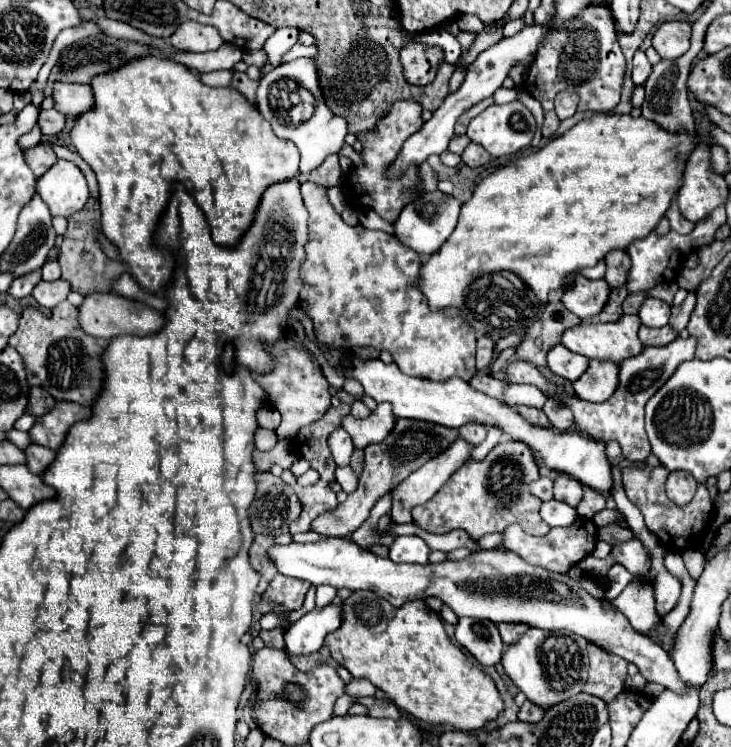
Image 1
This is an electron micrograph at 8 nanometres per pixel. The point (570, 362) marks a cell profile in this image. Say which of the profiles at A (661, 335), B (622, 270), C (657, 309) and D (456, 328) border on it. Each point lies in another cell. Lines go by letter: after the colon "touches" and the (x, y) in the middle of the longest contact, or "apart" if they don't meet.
A: apart
B: apart
C: apart
D: apart

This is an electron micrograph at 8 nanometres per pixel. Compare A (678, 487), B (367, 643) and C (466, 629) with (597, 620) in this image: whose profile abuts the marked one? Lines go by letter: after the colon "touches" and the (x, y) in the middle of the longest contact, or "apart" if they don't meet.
A: apart
B: touches (385, 599)
C: touches (479, 618)

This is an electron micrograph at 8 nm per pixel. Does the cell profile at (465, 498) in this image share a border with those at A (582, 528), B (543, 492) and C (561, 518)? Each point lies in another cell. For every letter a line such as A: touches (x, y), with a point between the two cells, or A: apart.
A: touches (524, 530)
B: touches (534, 494)
C: touches (542, 518)

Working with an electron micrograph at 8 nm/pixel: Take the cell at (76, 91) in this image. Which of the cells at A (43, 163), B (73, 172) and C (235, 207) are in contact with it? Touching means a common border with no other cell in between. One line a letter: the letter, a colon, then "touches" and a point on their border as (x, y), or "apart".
A: apart
B: apart
C: touches (94, 101)

